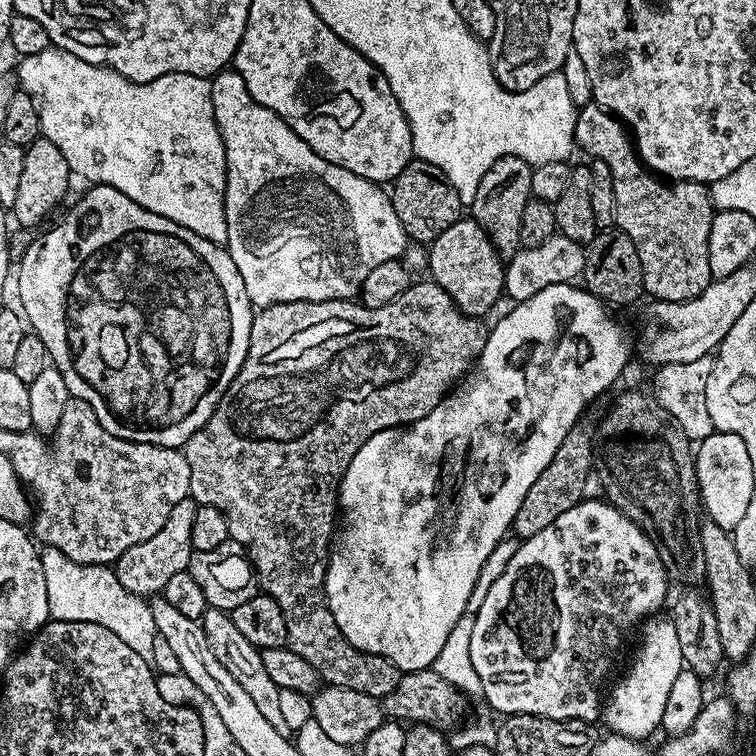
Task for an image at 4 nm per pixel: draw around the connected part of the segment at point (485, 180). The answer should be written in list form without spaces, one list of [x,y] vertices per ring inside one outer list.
[[[503,156],[482,174],[482,182],[478,182],[478,194],[470,202],[471,219],[486,230],[490,242],[495,246],[501,258],[511,258],[520,251],[520,235],[522,234],[522,210],[526,210],[526,202],[533,199],[530,190],[530,178],[533,165],[517,156]]]

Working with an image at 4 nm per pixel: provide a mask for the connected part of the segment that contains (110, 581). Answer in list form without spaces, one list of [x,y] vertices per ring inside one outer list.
[[[44,548],[40,554],[42,574],[46,574],[46,598],[48,615],[53,620],[70,622],[94,622],[114,630],[130,650],[142,654],[147,661],[152,659],[156,627],[152,605],[145,597],[128,592],[118,582],[115,571],[107,564],[79,564],[68,557],[61,548]]]

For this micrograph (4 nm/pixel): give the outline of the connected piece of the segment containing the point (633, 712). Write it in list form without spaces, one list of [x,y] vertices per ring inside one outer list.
[[[652,618],[643,625],[644,641],[628,668],[628,673],[612,688],[612,697],[607,697],[602,708],[603,723],[608,723],[609,733],[625,736],[631,740],[647,741],[648,735],[664,723],[666,697],[674,678],[678,678],[684,666],[682,650],[678,647],[678,630],[674,630],[671,619]]]

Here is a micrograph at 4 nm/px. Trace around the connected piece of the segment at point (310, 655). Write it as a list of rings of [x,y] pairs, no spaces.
[[[424,278],[421,284],[409,283],[408,289],[394,298],[386,306],[366,308],[359,302],[352,300],[327,300],[326,302],[286,302],[285,304],[272,304],[268,308],[261,308],[253,315],[250,326],[250,346],[244,359],[244,365],[238,370],[234,382],[222,394],[214,414],[193,434],[182,449],[186,462],[190,466],[190,486],[188,487],[191,499],[197,505],[209,504],[218,510],[226,518],[228,535],[237,540],[244,548],[252,570],[256,574],[259,587],[267,596],[278,602],[282,609],[282,615],[286,617],[286,634],[288,635],[287,647],[294,653],[301,655],[314,668],[321,681],[328,686],[342,686],[346,690],[358,690],[358,694],[370,694],[375,700],[383,701],[386,694],[398,686],[401,678],[401,670],[394,666],[386,658],[378,654],[370,654],[358,650],[338,630],[338,622],[334,622],[334,614],[328,605],[328,599],[324,593],[324,579],[328,569],[328,557],[334,544],[334,533],[338,527],[338,493],[340,480],[344,476],[346,466],[358,454],[362,442],[374,434],[378,434],[387,428],[398,428],[412,424],[418,418],[426,418],[438,402],[457,387],[473,371],[474,365],[479,361],[482,350],[488,341],[490,329],[484,324],[483,319],[467,316],[454,306],[450,294],[442,290],[442,286],[432,283],[431,279]]]

